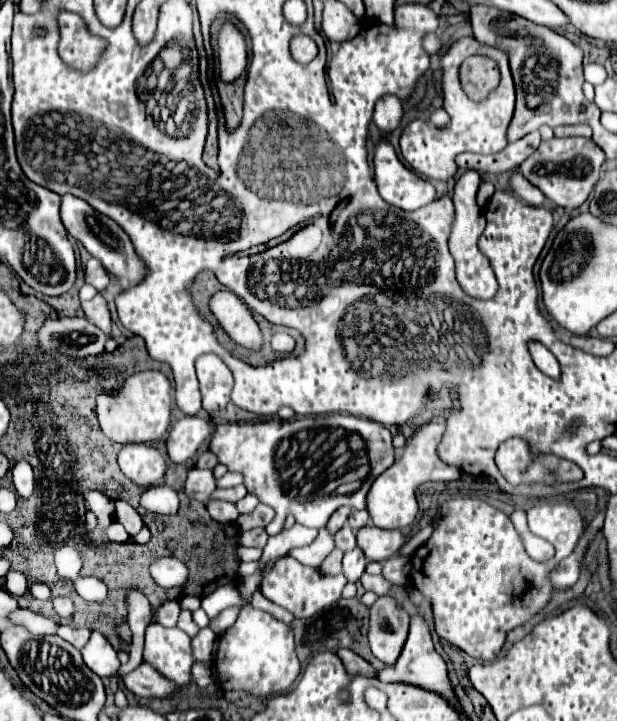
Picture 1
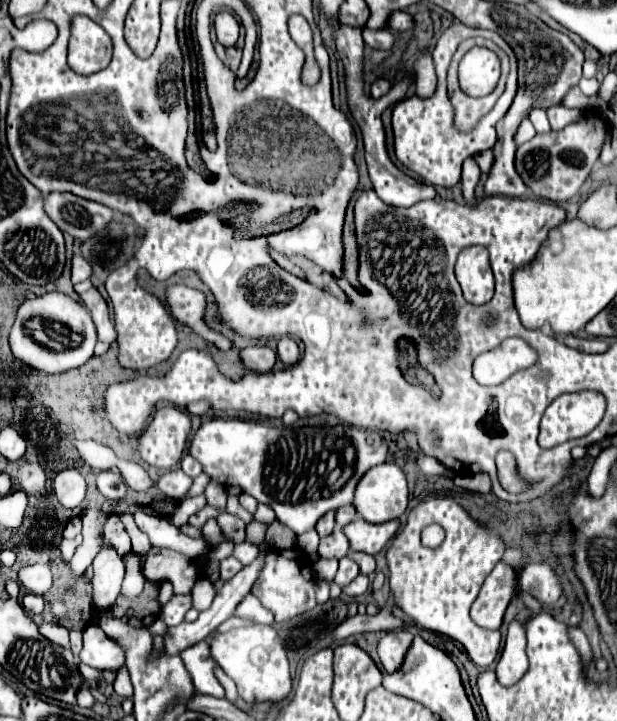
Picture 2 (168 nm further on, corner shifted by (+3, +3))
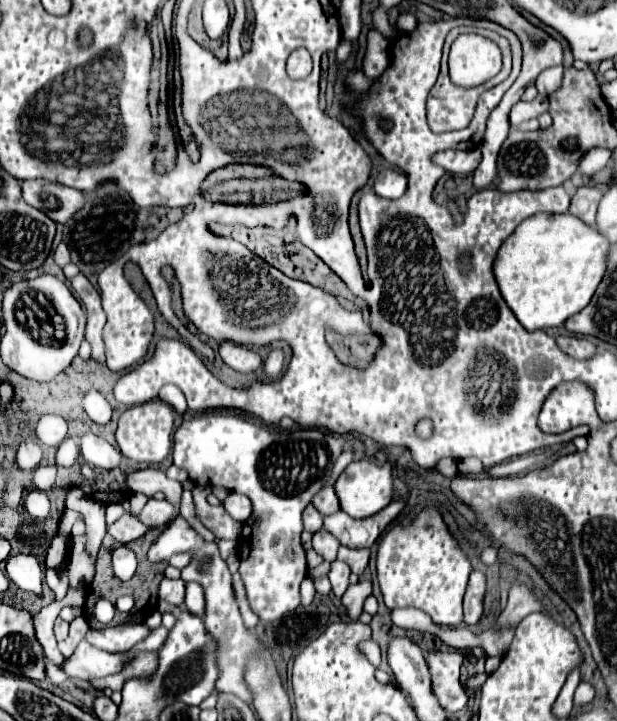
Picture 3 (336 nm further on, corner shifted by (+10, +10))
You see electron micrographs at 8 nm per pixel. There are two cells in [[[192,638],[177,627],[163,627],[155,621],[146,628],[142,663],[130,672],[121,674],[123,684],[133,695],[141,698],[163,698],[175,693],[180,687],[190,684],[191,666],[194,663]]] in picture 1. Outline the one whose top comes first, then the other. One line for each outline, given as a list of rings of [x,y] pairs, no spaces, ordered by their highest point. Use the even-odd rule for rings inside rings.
[[[153,621],[146,628],[142,660],[182,687],[191,682],[191,642],[192,638],[180,628],[163,627]]]
[[[142,661],[130,672],[121,674],[123,684],[133,695],[141,698],[154,697],[163,698],[175,693],[180,686],[163,678],[159,671]]]

